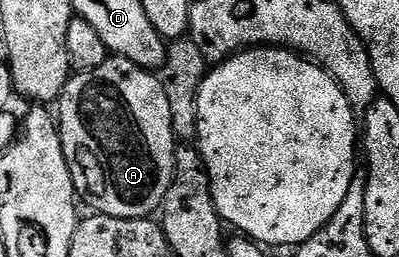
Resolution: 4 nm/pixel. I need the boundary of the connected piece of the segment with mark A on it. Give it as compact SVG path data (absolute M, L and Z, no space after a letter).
M108 57L104 63L97 65L97 69L72 74L71 78L67 80L63 94L57 100L57 106L59 106L59 111L57 110L59 136L76 192L82 198L84 195L85 198L91 199L92 205L95 206L92 208L100 215L108 215L118 219L145 219L154 216L162 208L163 199L169 193L169 185L175 176L175 148L177 146L173 117L169 113L169 97L165 97L162 78L156 72L146 71L141 65L128 59Z

